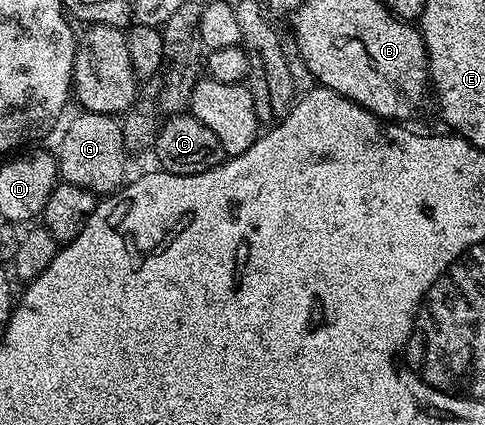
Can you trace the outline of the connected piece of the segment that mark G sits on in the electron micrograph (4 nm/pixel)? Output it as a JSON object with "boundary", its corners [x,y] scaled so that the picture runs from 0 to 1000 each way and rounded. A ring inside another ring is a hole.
{"boundary":[[[171,261],[138,299],[118,353],[118,412],[128,428],[167,435],[221,464],[256,438],[254,421],[254,304],[243,278]]]}

